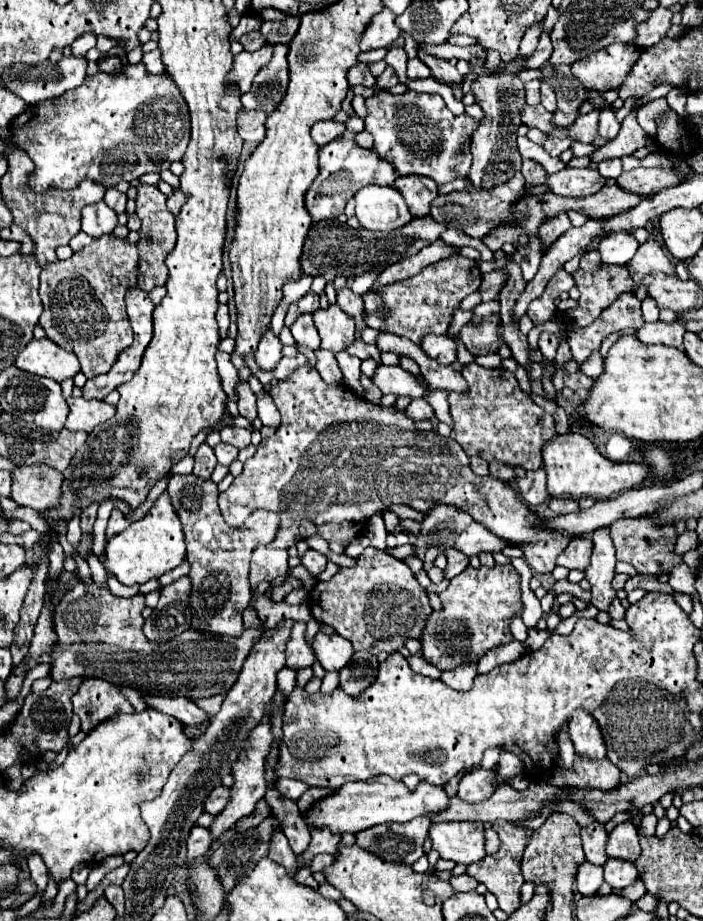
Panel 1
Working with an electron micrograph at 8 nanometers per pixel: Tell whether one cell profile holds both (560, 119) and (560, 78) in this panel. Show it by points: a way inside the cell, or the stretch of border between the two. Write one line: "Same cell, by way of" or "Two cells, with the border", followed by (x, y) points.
Same cell, by way of (568, 119)

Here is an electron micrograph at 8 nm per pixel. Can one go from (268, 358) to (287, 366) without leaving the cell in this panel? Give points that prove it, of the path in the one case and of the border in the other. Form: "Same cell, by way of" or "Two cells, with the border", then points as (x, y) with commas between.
Two cells, with the border (253, 355), (256, 368), (260, 372), (274, 371), (278, 362), (283, 360), (283, 357)

